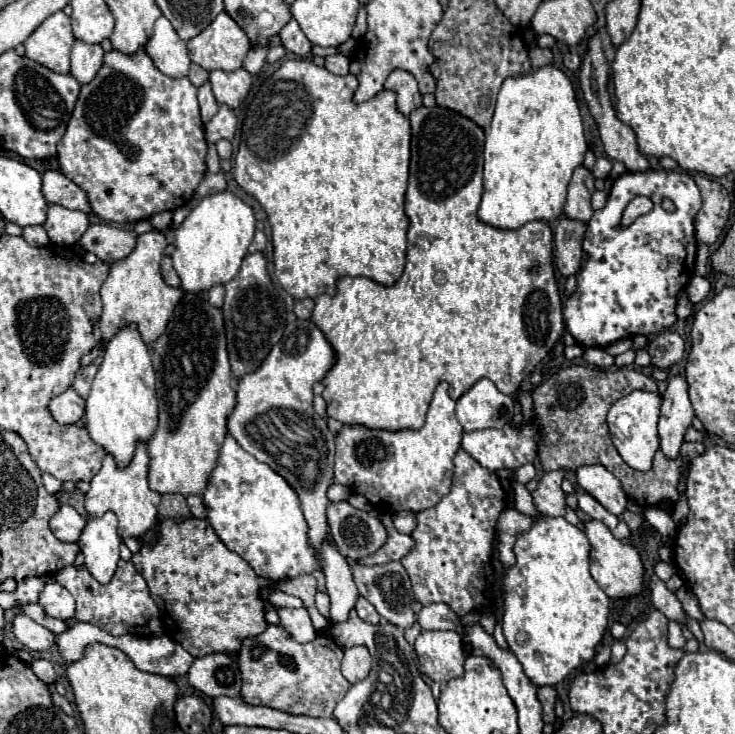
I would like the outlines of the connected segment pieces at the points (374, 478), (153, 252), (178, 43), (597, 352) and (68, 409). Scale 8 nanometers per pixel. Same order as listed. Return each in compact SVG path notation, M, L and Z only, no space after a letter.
M440 382L430 402L426 424L420 430L370 430L364 426L344 426L336 436L334 482L364 494L368 502L388 514L400 510L422 512L436 506L452 486L452 458L462 442L462 426L454 414L456 402L448 396L448 384Z
M160 232L140 234L134 252L128 258L110 266L110 274L100 288L104 304L100 316L100 334L104 342L110 342L110 338L114 338L114 334L118 334L122 326L126 326L126 322L134 322L138 326L138 332L148 346L162 336L162 330L166 330L166 322L170 322L170 314L182 298L182 290L164 284L160 274L160 260L166 244L168 242L164 234Z
M160 16L156 20L154 34L144 50L162 74L166 74L170 78L188 76L190 58L186 52L186 42L180 40L176 30L164 16Z
M586 348L584 360L594 364L594 366L598 366L598 368L612 368L614 366L614 356L608 354L602 348Z
M68 388L64 394L52 398L48 404L48 410L52 410L52 418L60 424L76 424L84 410L82 410L82 398L74 392L74 388Z

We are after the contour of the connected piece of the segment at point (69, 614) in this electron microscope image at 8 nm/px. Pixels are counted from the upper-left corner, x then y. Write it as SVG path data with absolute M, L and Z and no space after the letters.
M56 582L46 584L46 588L40 594L40 606L52 618L60 618L60 620L74 618L74 598L64 586Z

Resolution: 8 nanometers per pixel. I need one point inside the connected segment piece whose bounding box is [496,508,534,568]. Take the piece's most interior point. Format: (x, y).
(511, 523)

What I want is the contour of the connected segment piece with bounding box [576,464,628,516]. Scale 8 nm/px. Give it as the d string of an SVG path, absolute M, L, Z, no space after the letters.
M600 464L580 466L576 470L576 478L578 478L578 486L590 496L594 496L598 502L602 502L602 506L606 506L608 512L612 512L614 516L622 516L622 512L626 510L628 498L618 478L612 472L608 472Z

